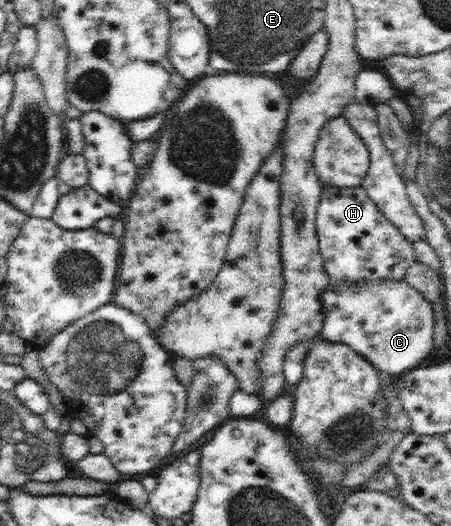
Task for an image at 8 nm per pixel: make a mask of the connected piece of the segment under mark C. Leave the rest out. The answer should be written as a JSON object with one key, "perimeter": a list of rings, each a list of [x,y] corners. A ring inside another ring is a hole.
{"perimeter":[[[371,280],[371,282],[355,282],[355,284],[338,284],[329,286],[322,295],[322,306],[326,318],[322,332],[308,342],[308,346],[318,341],[344,343],[351,346],[358,354],[365,356],[380,373],[402,376],[413,368],[419,367],[420,362],[435,352],[432,336],[434,336],[434,310],[415,288],[406,285],[403,280]]]}

